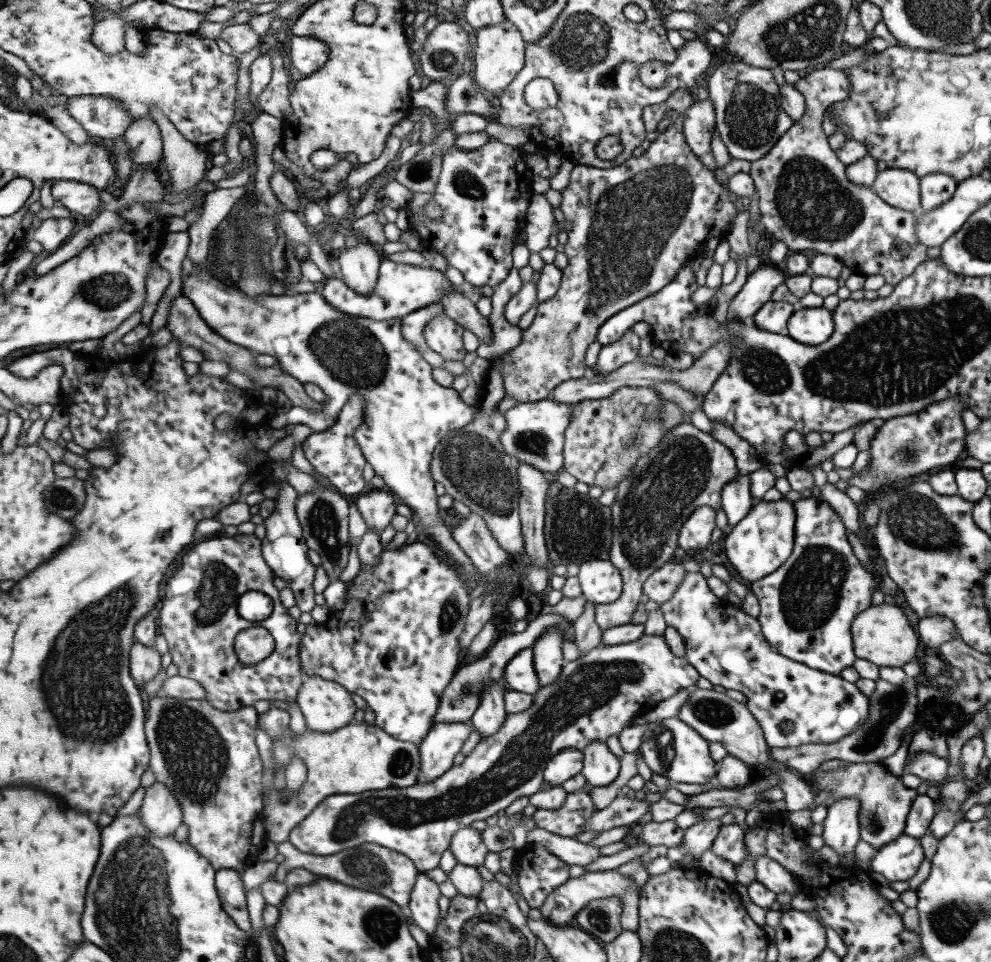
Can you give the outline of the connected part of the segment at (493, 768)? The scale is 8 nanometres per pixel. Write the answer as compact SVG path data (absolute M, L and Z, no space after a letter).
M639 636L639 640L617 644L617 646L597 646L577 658L575 662L565 662L561 676L549 684L543 686L535 696L533 708L529 708L523 714L509 714L505 724L499 732L491 738L483 738L475 750L465 758L461 766L451 768L441 780L427 782L427 784L415 784L411 788L393 788L383 792L365 792L365 794L337 794L323 800L313 816L305 820L305 824L299 824L291 836L289 842L295 844L301 852L315 854L315 856L333 856L347 848L357 848L367 842L375 842L381 846L391 848L393 852L401 852L409 856L421 872L429 872L433 868L439 868L439 862L443 858L443 852L451 850L453 840L457 832L463 828L469 828L473 824L479 826L479 822L485 822L491 816L497 816L497 812L507 812L515 800L523 796L533 796L543 790L545 782L545 768L549 768L549 760L553 756L561 754L563 750L579 750L583 752L589 748L589 744L605 744L609 736L619 734L629 726L629 720L633 720L639 712L651 710L655 704L671 698L679 690L695 686L699 674L697 670L685 660L671 654L667 642L663 636Z

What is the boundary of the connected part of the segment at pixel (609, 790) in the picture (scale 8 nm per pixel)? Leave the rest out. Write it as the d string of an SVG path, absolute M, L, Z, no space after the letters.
M625 754L619 760L619 776L611 786L605 788L593 788L589 790L589 798L593 798L593 804L597 806L595 810L605 810L613 800L617 800L621 794L619 790L623 786L627 786L627 782L637 774L637 762L635 762L635 754Z

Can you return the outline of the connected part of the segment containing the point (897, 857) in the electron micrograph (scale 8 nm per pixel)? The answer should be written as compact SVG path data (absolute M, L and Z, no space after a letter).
M901 834L897 840L879 848L869 862L871 872L879 872L887 882L907 882L915 876L919 864L925 860L921 842Z

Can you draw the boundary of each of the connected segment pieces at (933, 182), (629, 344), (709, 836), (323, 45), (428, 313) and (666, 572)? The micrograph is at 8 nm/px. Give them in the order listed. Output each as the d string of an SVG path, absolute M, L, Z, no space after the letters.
M933 172L933 174L923 176L919 182L919 192L921 192L919 194L919 198L921 198L919 212L927 214L927 212L943 206L955 194L955 188L957 188L957 182L949 174Z
M629 330L617 342L605 344L597 354L597 368L591 368L593 374L609 374L629 362L635 362L639 356L639 338Z
M707 820L707 822L693 824L693 826L685 828L683 844L677 848L669 848L665 856L675 864L689 860L689 858L699 858L705 850L709 850L713 846L713 840L721 828L723 826L719 820Z
M293 36L291 40L291 64L299 70L303 78L319 72L331 58L331 48L327 42L313 36Z
M431 304L429 308L421 308L417 312L411 312L403 318L403 328L401 332L405 334L405 340L409 344L413 344L425 360L429 360L429 364L433 364L433 368L443 368L445 358L441 358L437 352L433 352L425 340L425 326L429 326L435 318L439 318L441 314L445 314L441 304Z
M679 562L675 564L663 564L661 568L657 568L643 584L643 594L649 596L649 600L657 602L659 606L669 602L671 596L675 596L679 584L685 578L685 570L679 566Z

